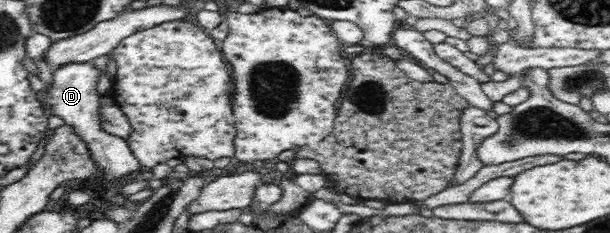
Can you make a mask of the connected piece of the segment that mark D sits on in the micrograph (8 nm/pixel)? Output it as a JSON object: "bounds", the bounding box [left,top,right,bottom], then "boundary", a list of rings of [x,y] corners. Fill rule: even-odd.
{"bounds":[42,61,141,185],"boundary":[[[92,61],[69,62],[59,66],[53,72],[52,83],[48,89],[47,98],[42,105],[48,114],[60,117],[66,125],[75,129],[75,133],[83,138],[83,142],[92,154],[93,162],[97,164],[99,170],[103,170],[103,175],[97,175],[97,185],[105,181],[115,181],[123,175],[141,171],[139,161],[134,157],[129,144],[124,139],[109,135],[102,129],[100,119],[101,96],[97,92],[99,69],[93,66]]]}

